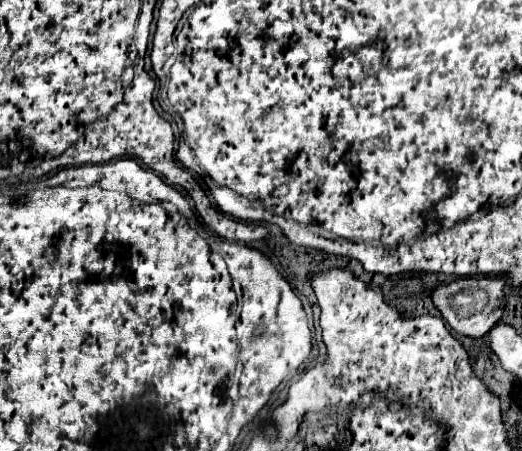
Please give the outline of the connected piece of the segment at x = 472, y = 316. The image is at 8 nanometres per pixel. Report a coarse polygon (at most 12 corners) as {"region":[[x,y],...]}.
{"region":[[460,278],[432,300],[452,330],[482,338],[504,314],[504,278]]}

